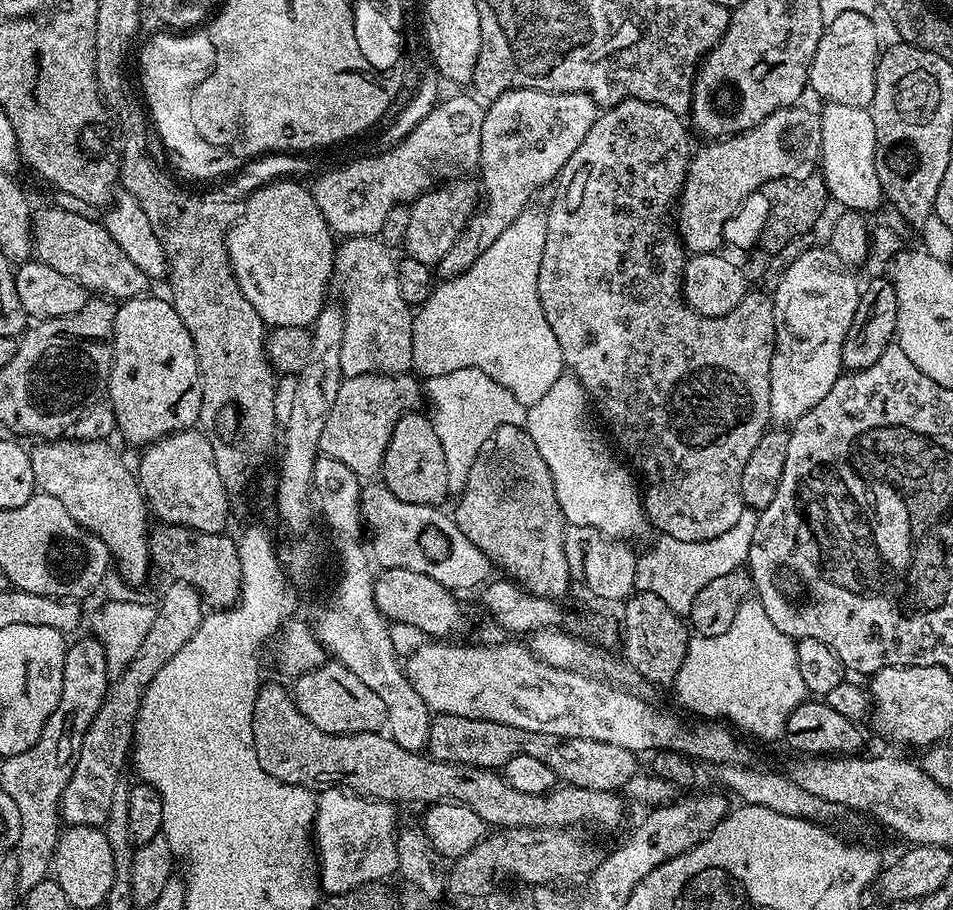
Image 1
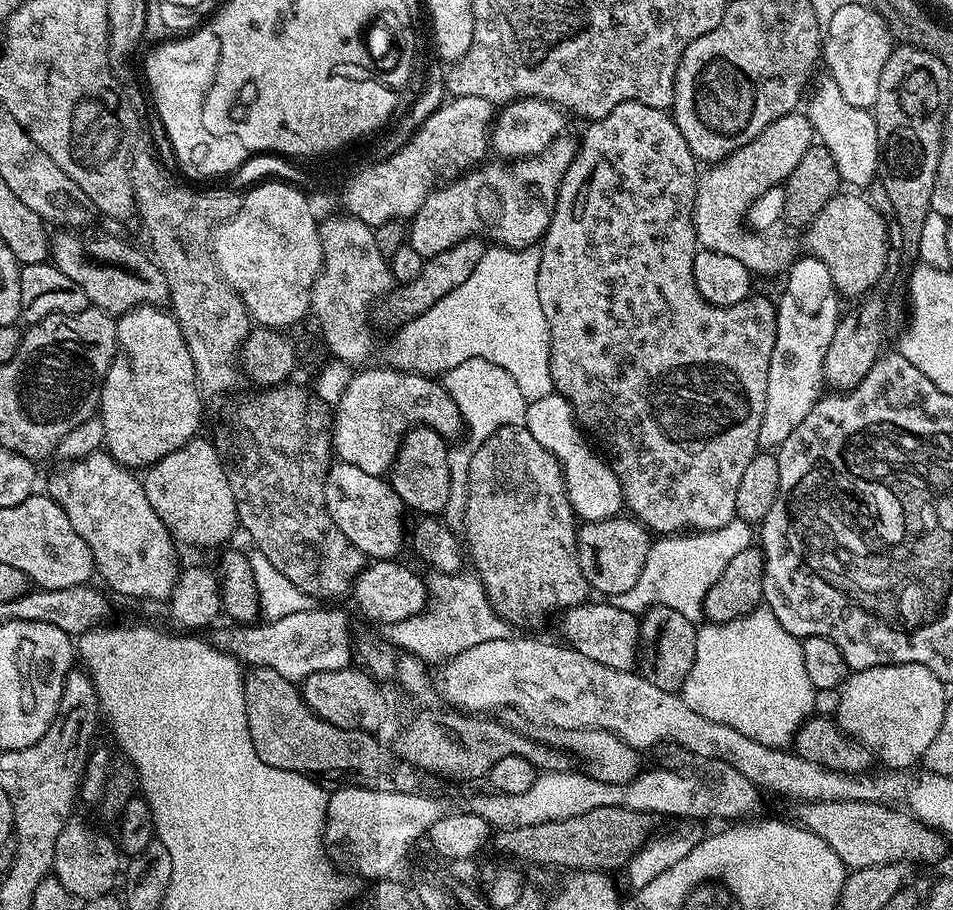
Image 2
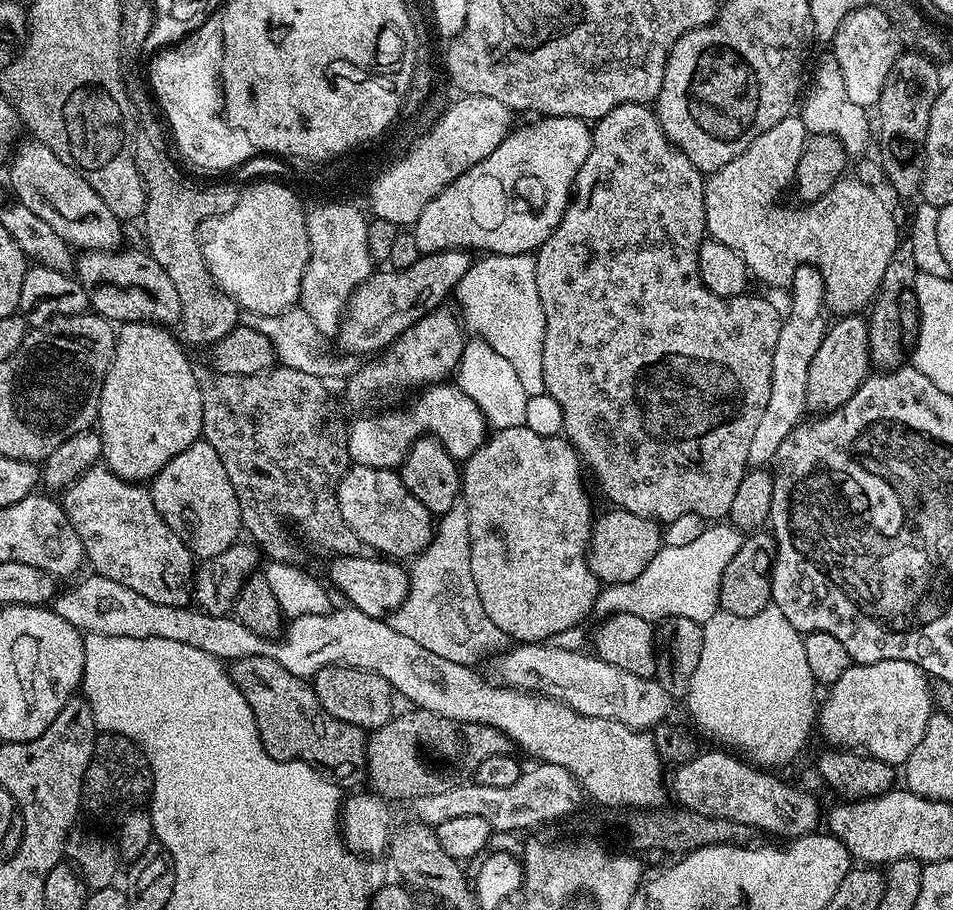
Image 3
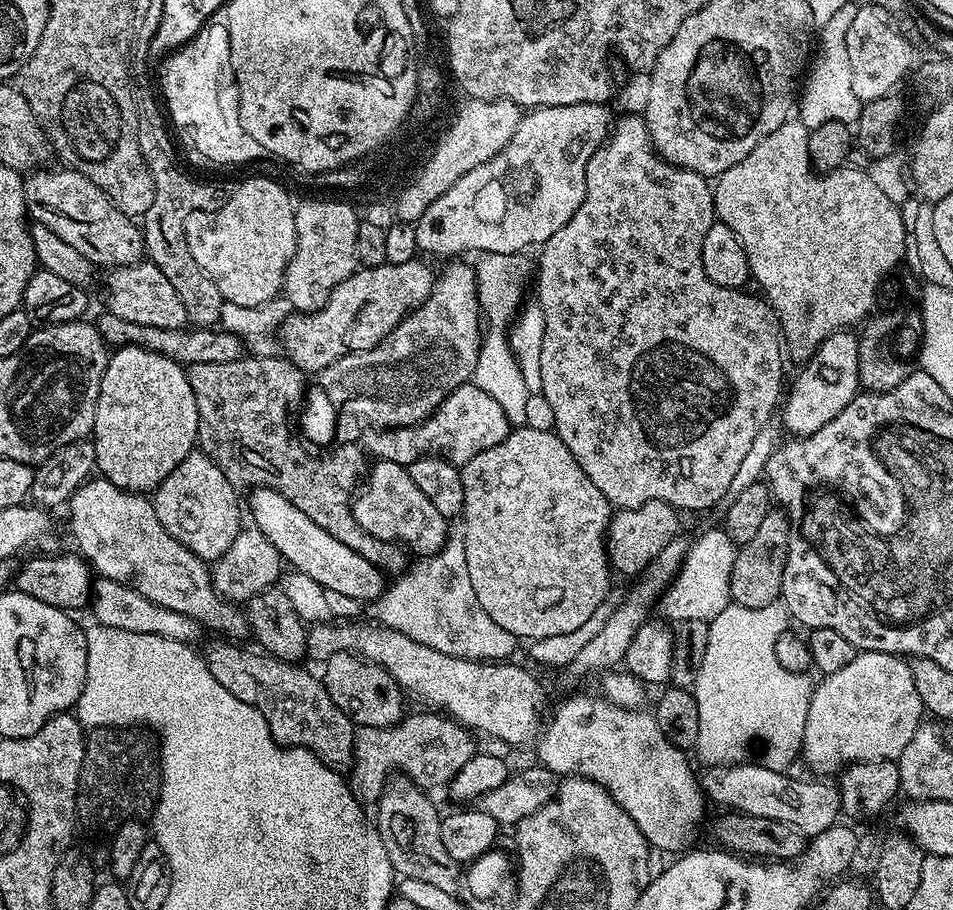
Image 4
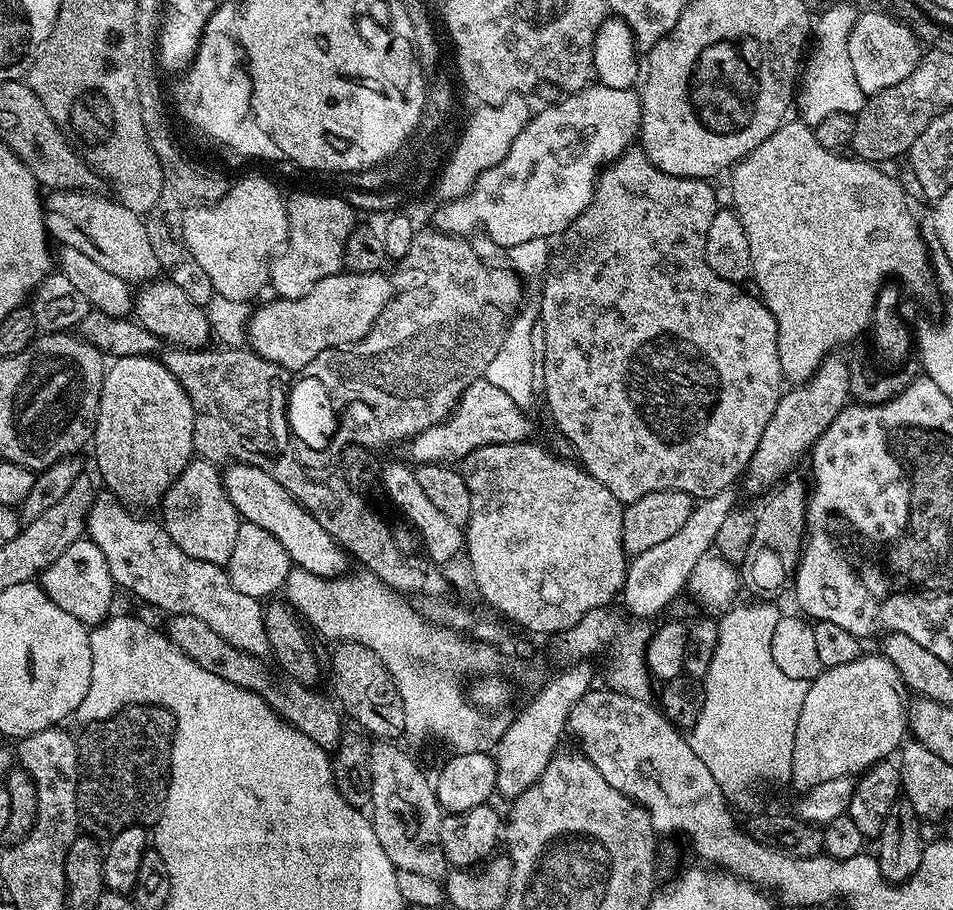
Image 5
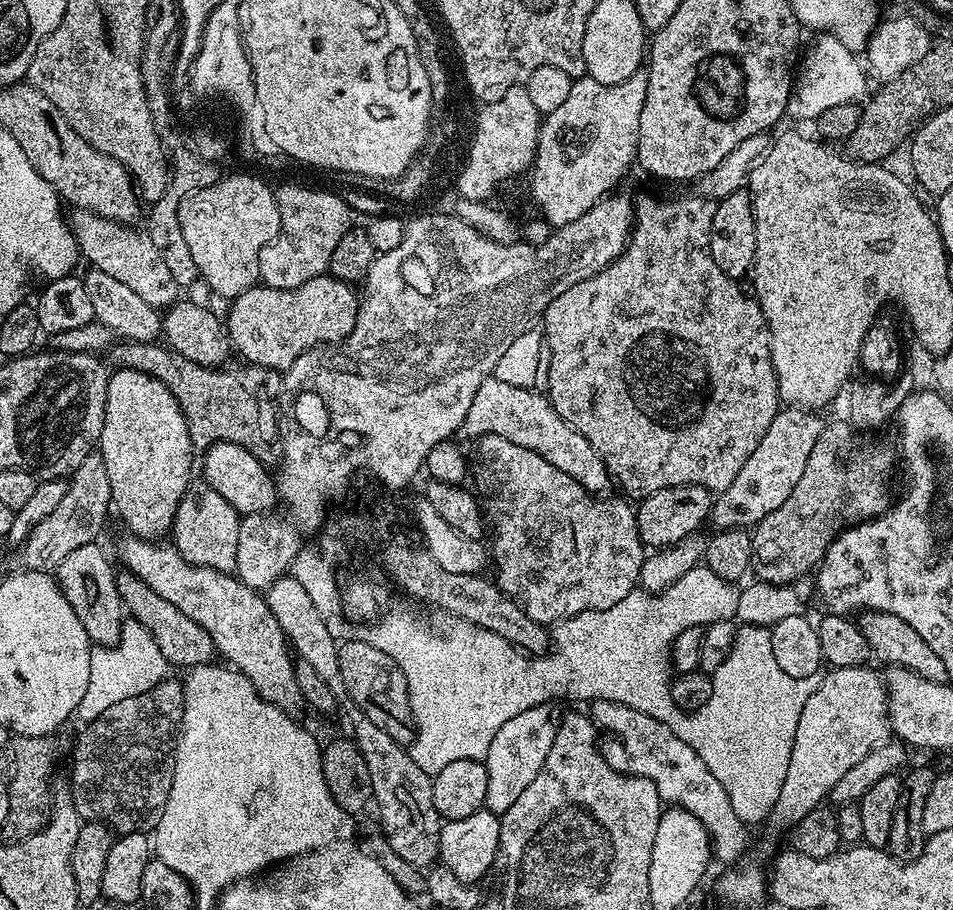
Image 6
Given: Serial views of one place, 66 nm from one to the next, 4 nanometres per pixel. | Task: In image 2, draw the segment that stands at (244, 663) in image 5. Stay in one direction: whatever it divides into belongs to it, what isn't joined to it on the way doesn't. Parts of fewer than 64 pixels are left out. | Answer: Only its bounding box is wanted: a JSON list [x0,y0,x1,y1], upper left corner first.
[244,667,425,792]

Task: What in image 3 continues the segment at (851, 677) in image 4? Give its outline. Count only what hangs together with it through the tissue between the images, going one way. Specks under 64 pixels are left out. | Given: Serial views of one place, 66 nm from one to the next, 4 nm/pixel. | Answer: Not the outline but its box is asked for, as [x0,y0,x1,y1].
[818,660,934,766]

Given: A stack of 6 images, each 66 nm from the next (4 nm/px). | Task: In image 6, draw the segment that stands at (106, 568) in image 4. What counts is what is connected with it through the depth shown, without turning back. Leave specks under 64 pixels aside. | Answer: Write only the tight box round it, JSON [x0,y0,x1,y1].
[120,535,306,714]

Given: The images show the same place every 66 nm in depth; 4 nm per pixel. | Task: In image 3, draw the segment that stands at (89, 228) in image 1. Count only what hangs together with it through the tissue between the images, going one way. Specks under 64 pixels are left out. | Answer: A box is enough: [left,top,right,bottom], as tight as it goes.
[74,251,180,326]

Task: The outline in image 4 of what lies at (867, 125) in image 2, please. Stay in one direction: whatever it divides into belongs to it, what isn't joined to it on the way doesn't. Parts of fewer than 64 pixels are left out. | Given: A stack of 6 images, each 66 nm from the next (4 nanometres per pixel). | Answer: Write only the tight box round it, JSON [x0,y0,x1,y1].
[798,2,862,130]

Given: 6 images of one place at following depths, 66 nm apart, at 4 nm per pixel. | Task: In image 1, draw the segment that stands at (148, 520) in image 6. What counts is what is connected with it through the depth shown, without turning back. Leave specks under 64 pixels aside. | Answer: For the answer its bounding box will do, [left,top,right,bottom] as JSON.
[106,294,202,446]

